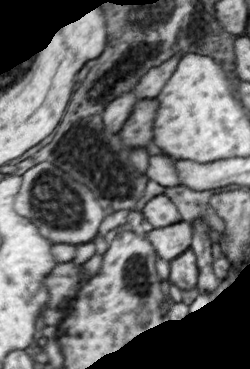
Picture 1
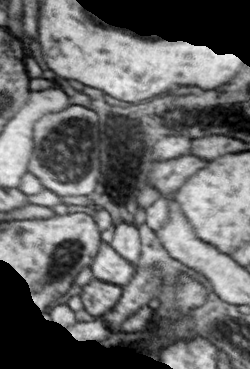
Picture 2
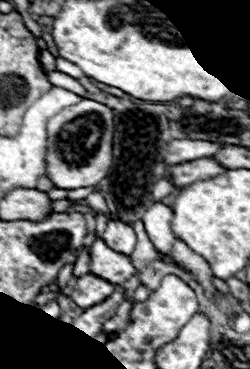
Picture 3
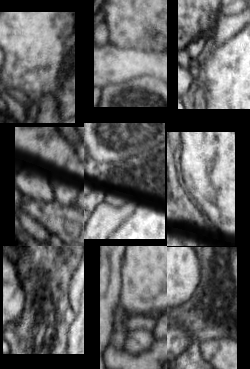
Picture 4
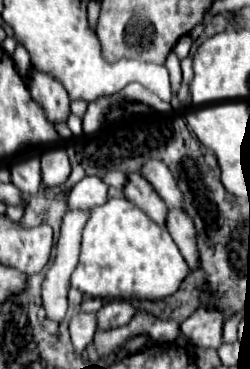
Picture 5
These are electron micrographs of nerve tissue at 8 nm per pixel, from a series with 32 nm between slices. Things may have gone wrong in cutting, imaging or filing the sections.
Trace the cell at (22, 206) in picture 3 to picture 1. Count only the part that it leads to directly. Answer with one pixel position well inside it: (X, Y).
(62, 284)

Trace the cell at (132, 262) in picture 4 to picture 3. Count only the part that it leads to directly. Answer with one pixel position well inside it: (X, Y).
(226, 217)

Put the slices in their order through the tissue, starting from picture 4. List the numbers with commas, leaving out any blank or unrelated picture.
4, 2, 1, 5, 3

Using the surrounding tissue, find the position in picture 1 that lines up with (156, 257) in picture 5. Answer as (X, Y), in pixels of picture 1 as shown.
(191, 87)

